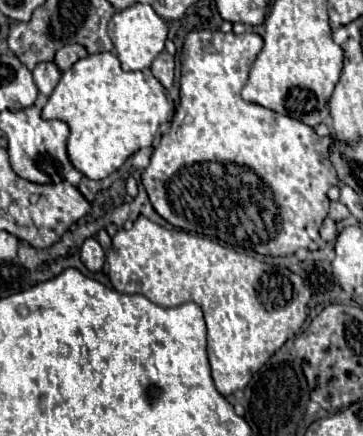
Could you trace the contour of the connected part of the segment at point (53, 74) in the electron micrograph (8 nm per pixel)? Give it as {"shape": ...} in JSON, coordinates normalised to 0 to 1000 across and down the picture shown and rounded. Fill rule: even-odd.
{"shape":[[[118,142],[118,147],[102,147],[96,161],[91,161],[91,183],[107,202],[107,216],[118,220],[135,220],[146,211],[146,202],[157,197],[163,188],[163,156],[146,147],[146,142]]]}

